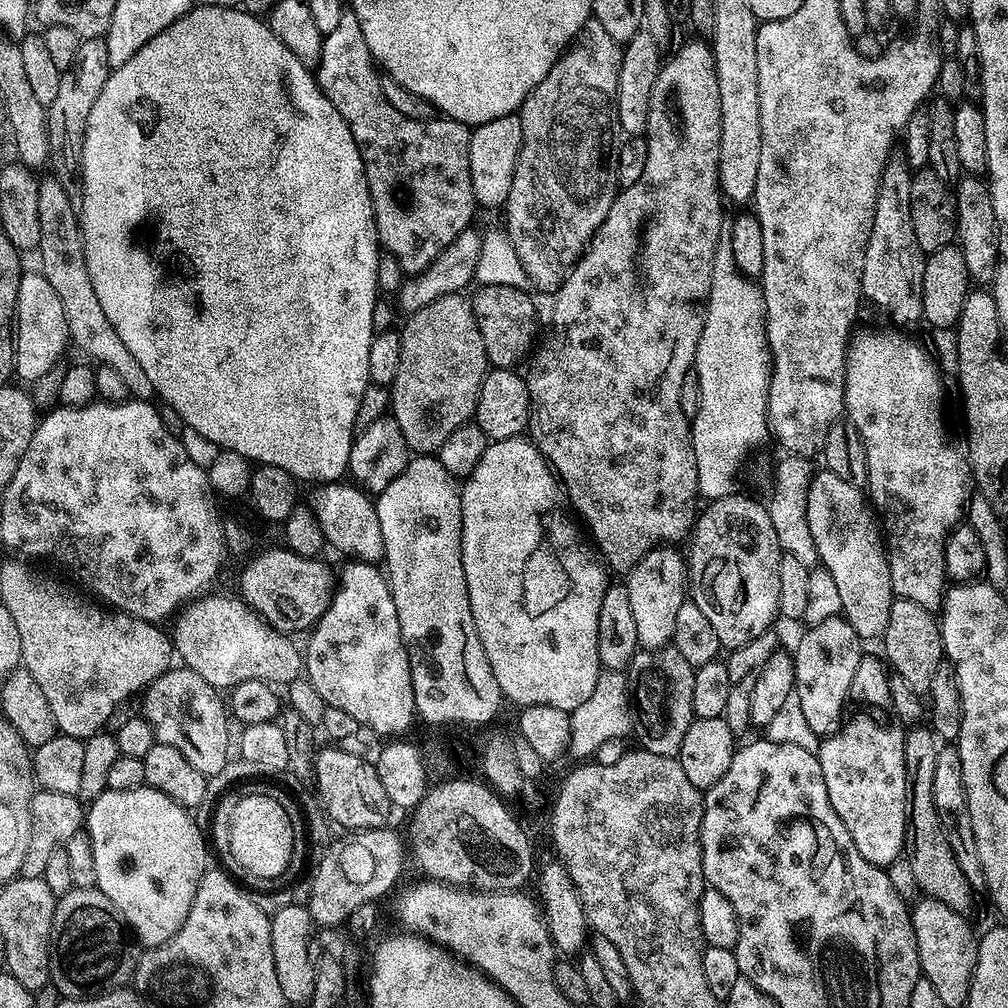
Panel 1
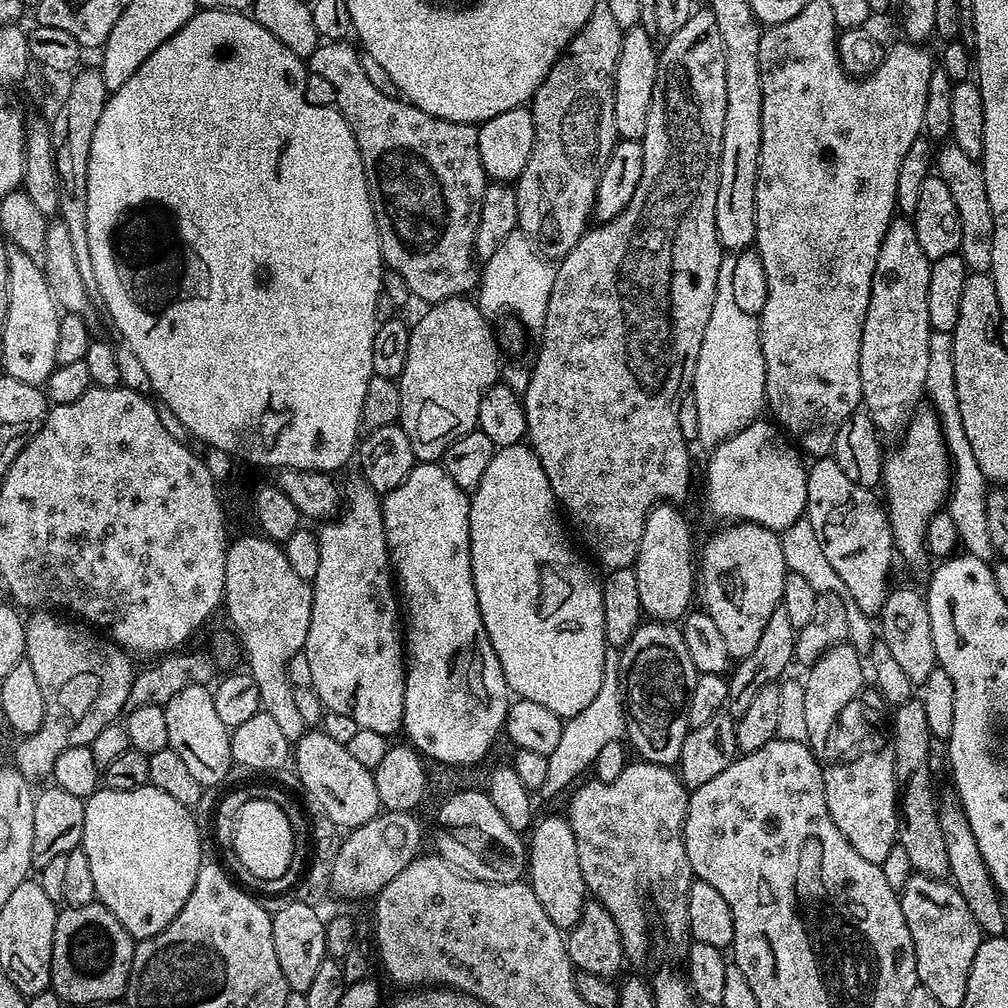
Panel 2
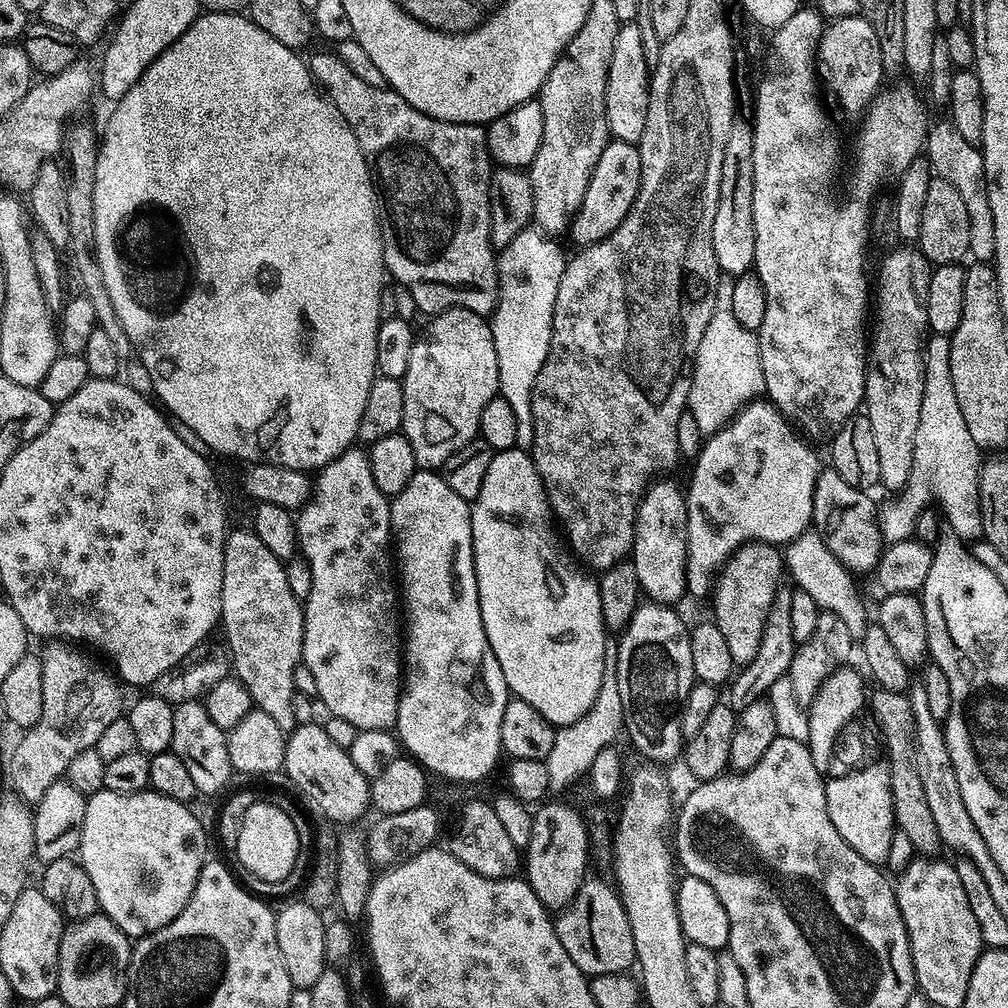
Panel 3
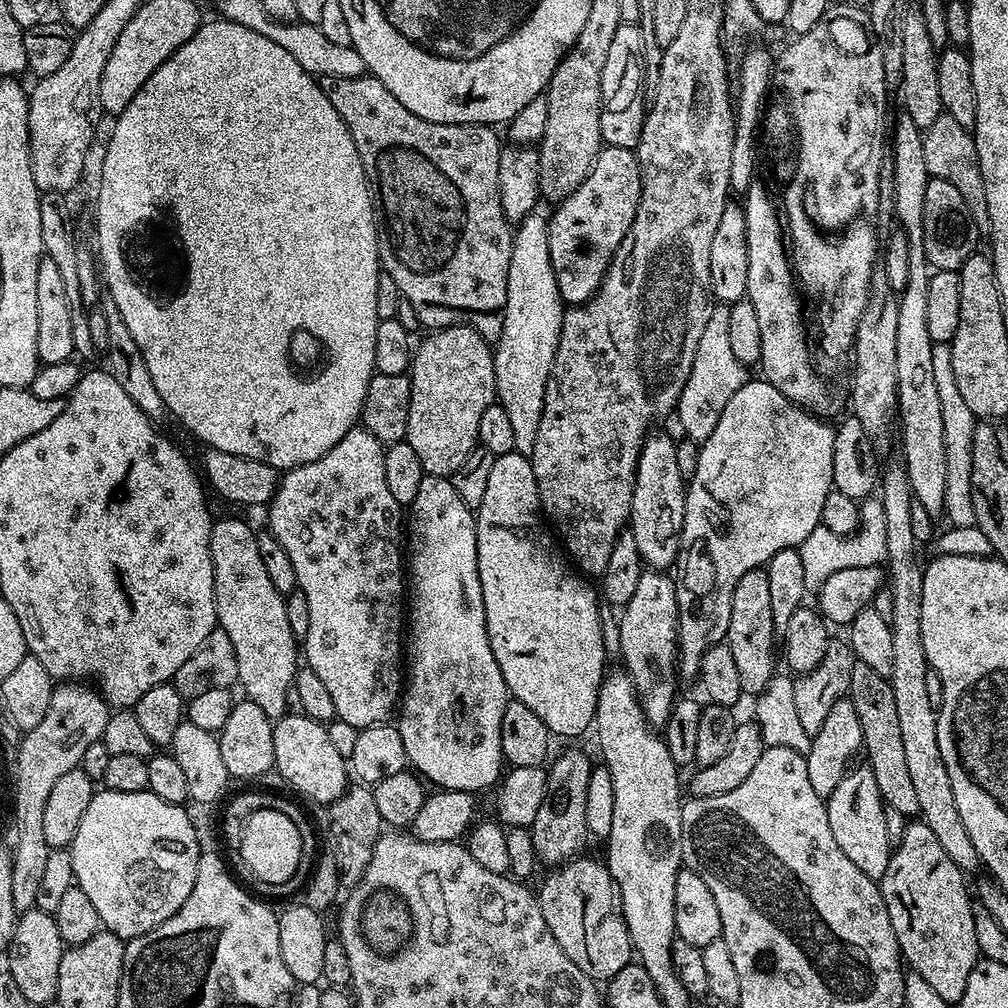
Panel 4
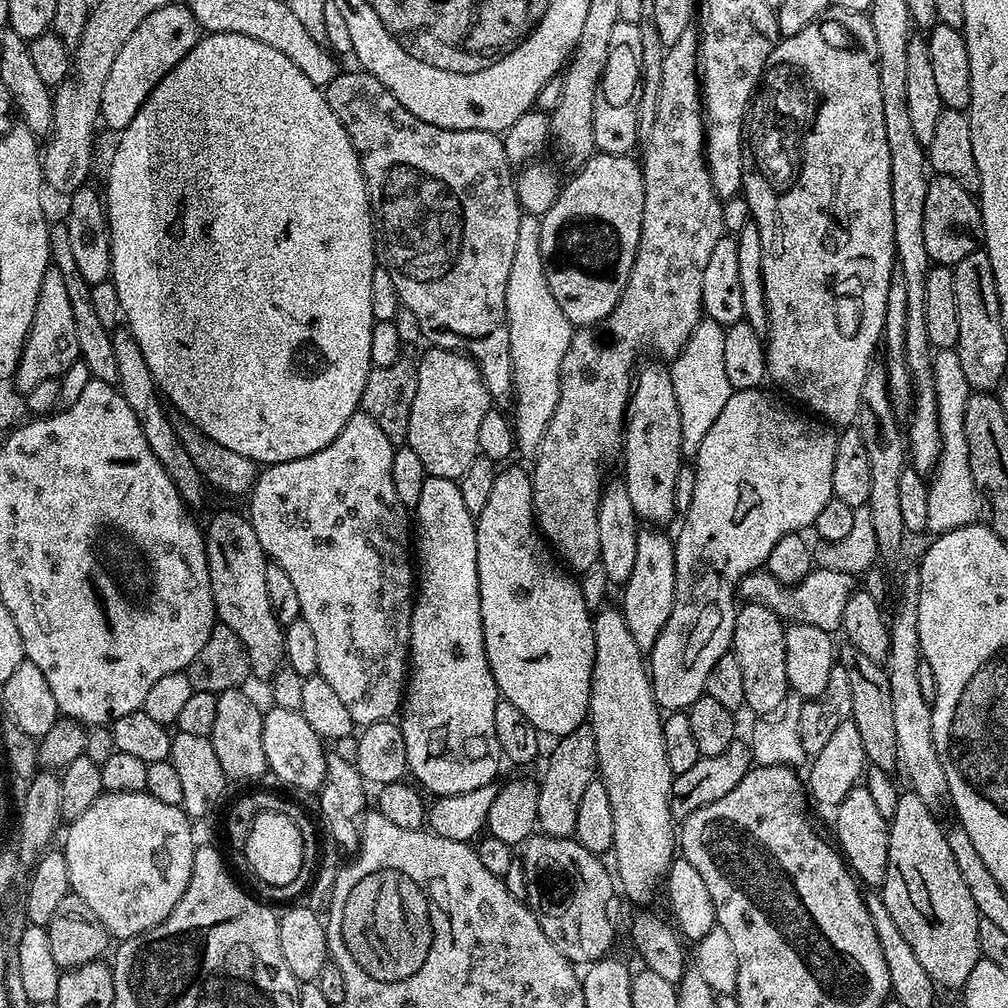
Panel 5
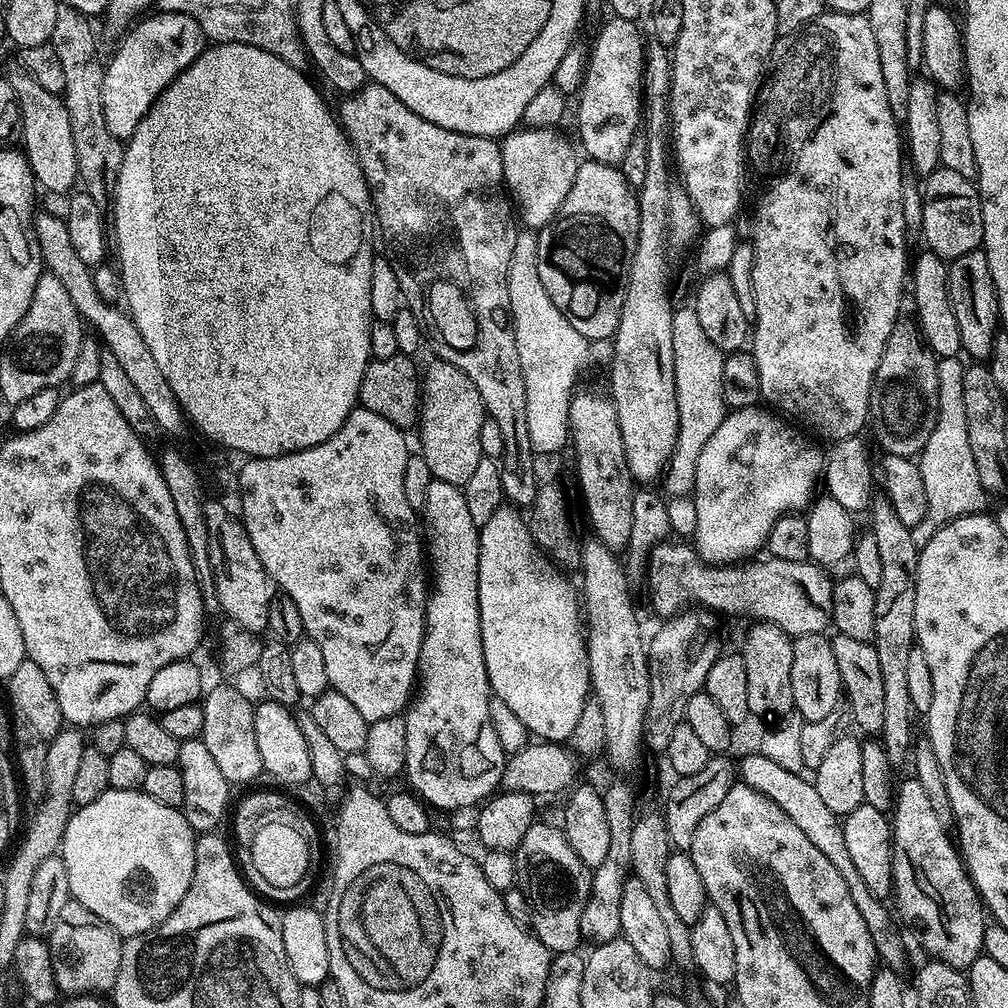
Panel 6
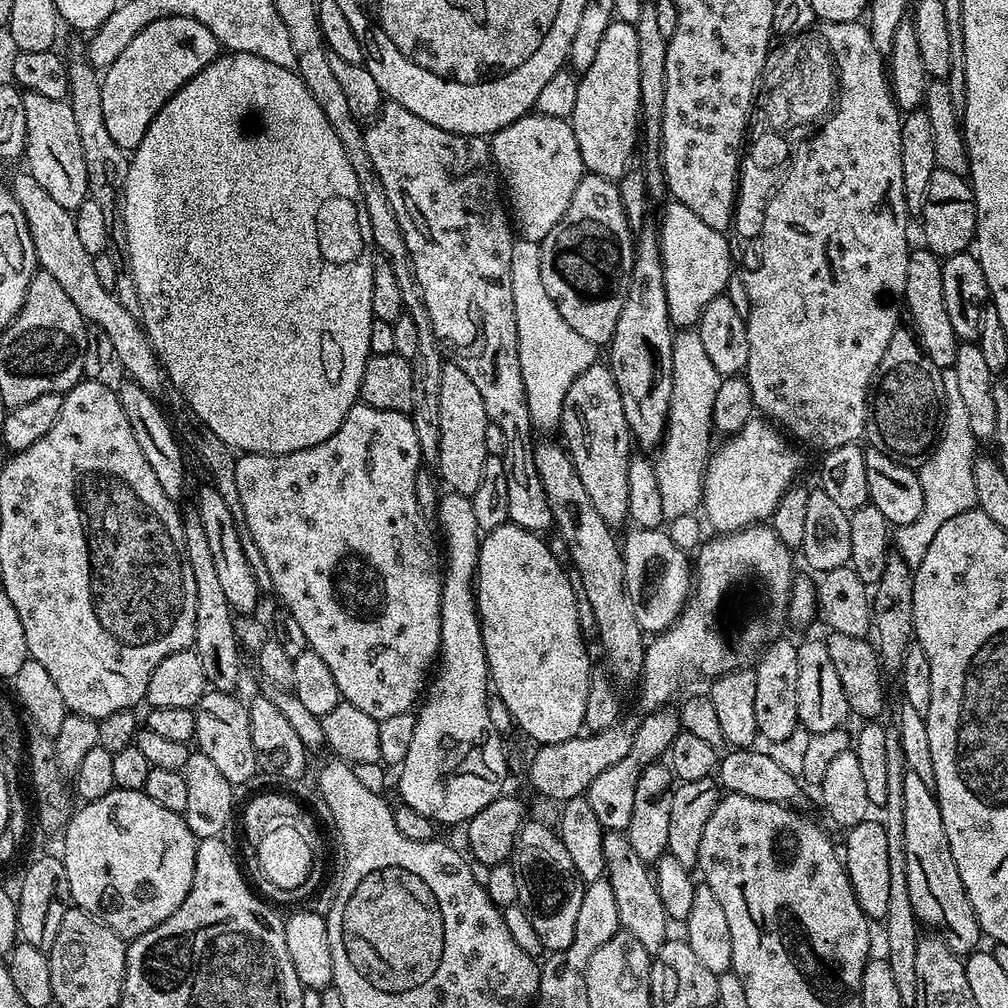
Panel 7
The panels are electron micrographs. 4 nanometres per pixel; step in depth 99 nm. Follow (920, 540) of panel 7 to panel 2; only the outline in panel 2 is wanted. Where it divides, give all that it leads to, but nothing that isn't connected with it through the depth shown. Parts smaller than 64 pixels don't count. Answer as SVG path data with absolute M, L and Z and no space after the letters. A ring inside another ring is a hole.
M933 332L930 338L930 359L926 366L926 382L924 383L924 396L929 400L931 411L935 412L940 420L940 429L944 434L944 445L948 448L948 455L952 462L952 486L946 501L946 510L950 518L954 518L954 526L958 526L958 534L963 551L967 555L979 560L991 561L994 556L990 526L988 525L988 494L990 485L982 474L978 462L974 458L974 449L966 438L966 429L962 427L962 413L958 411L958 386L954 386L954 350L952 349L951 332Z

